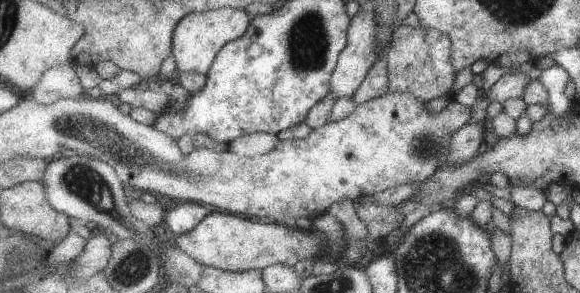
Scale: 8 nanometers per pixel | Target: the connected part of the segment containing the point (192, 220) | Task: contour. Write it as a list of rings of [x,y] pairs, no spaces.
[[[179,202],[177,206],[166,215],[166,222],[172,237],[187,235],[199,223],[212,213],[215,208],[195,202]]]

